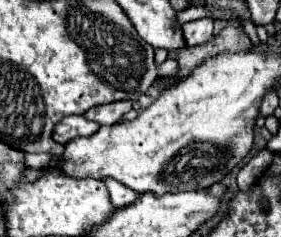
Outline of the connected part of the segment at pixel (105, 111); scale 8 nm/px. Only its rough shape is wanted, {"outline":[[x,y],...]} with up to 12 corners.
{"outline":[[132,102],[94,106],[84,116],[100,126],[120,122]]}

